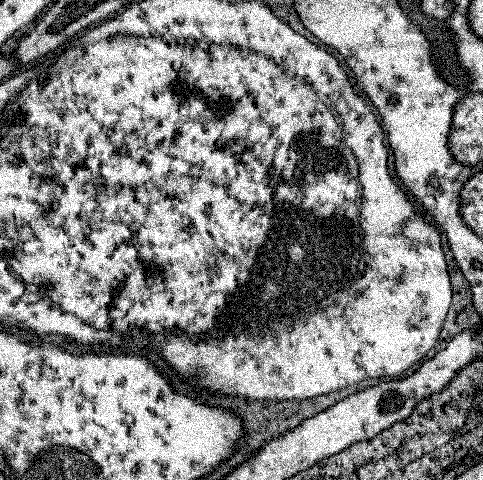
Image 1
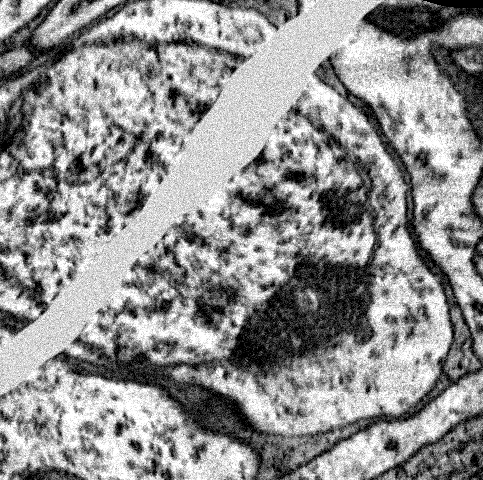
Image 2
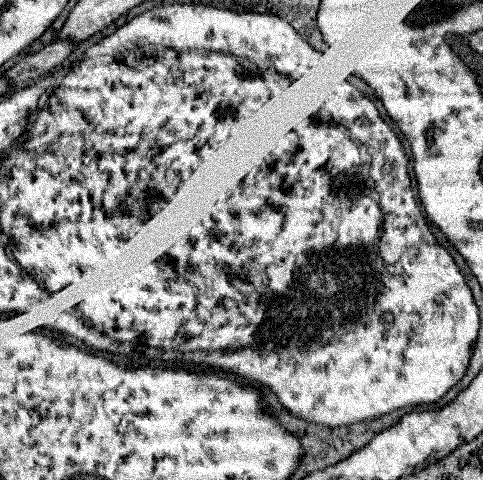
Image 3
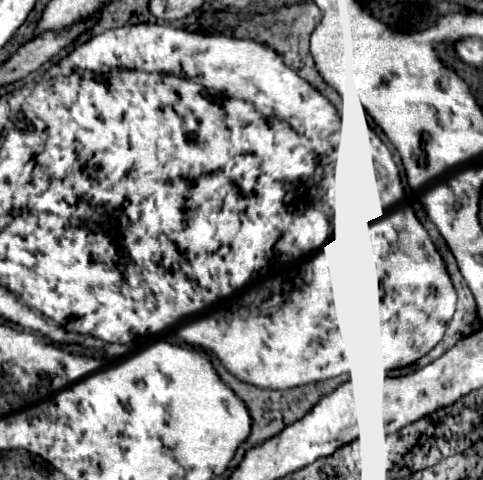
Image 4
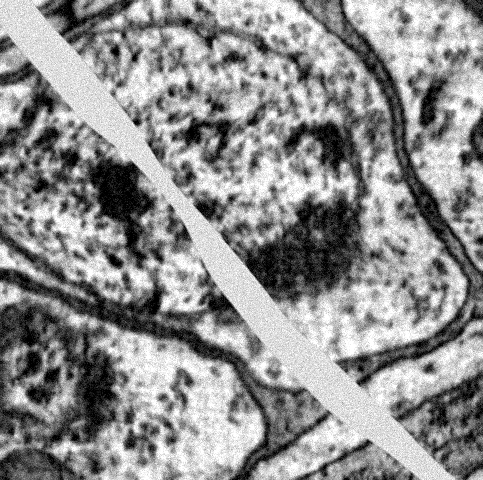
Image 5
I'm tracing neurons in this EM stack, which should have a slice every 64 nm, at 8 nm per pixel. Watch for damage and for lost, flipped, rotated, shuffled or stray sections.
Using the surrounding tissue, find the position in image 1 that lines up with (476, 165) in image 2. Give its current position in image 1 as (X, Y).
(450, 107)

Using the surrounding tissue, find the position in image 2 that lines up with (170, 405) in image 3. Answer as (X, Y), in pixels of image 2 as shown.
(147, 413)

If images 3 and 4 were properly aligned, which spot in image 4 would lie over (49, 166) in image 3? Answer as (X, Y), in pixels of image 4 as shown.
(16, 180)

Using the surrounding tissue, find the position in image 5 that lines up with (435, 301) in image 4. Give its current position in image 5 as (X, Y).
(449, 283)

